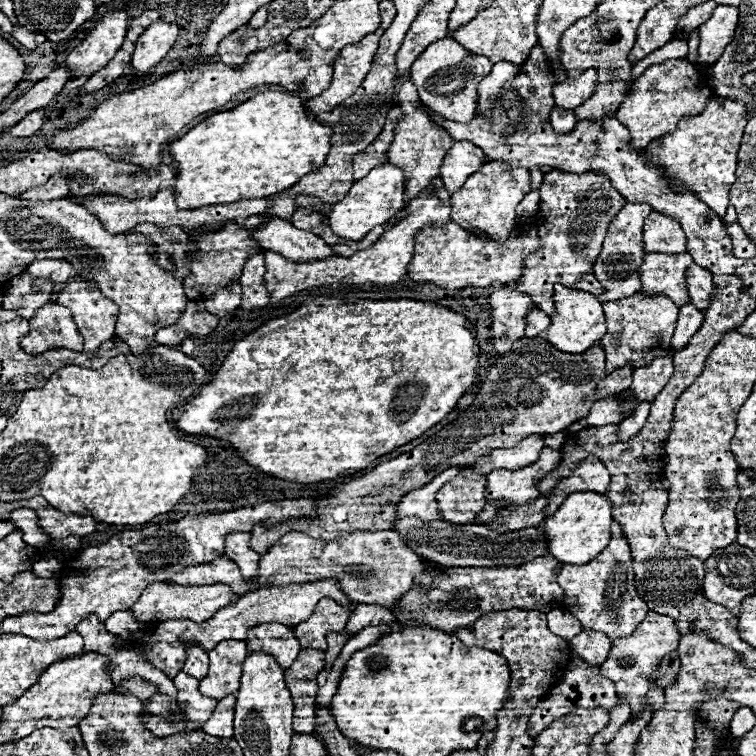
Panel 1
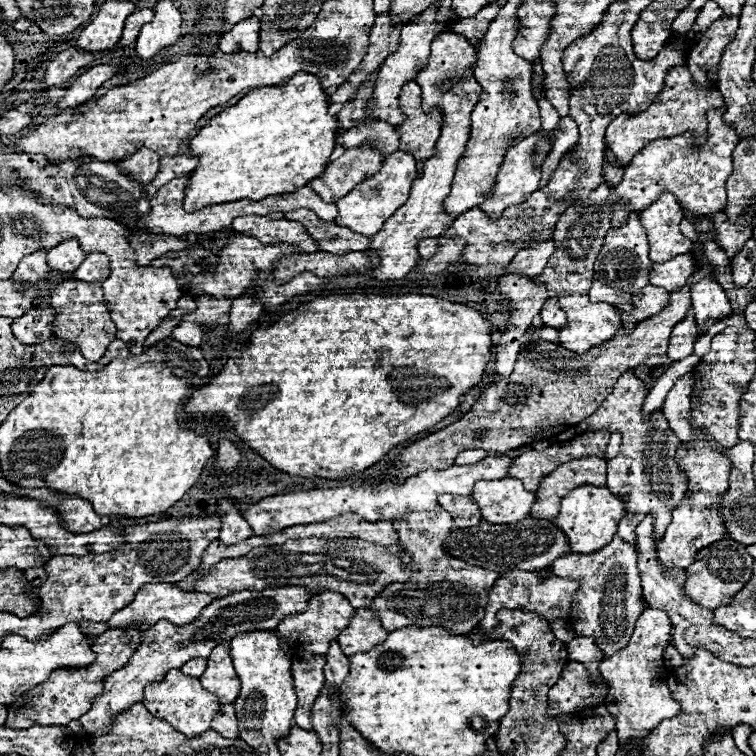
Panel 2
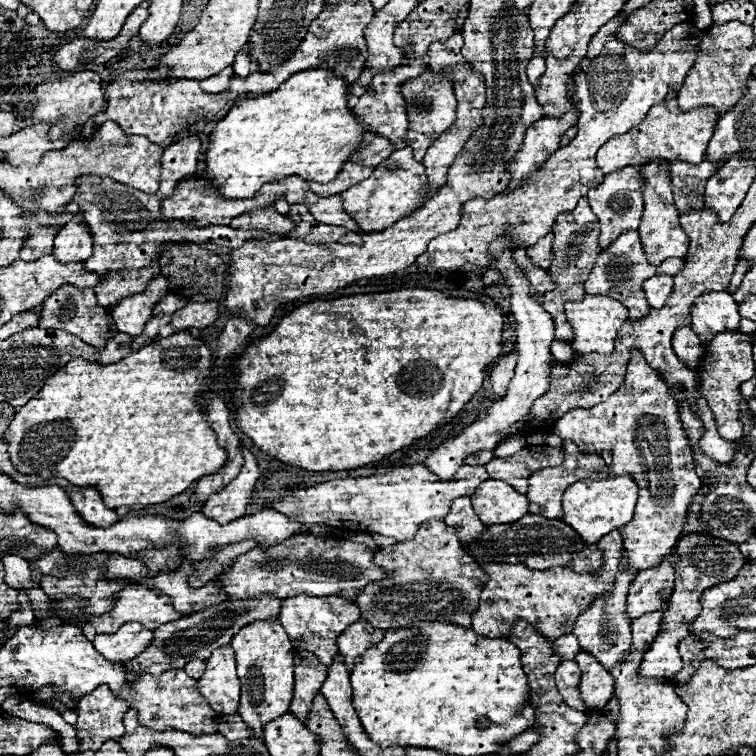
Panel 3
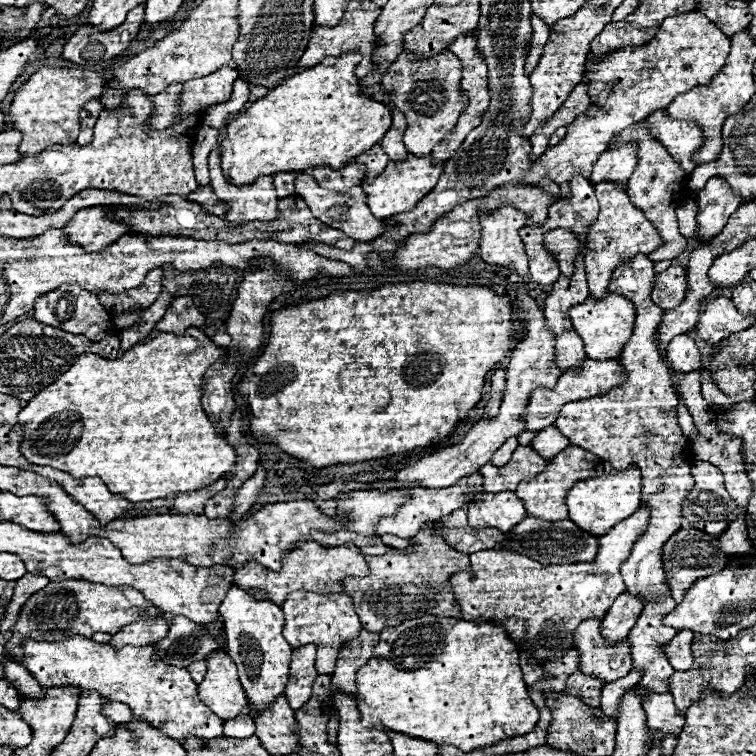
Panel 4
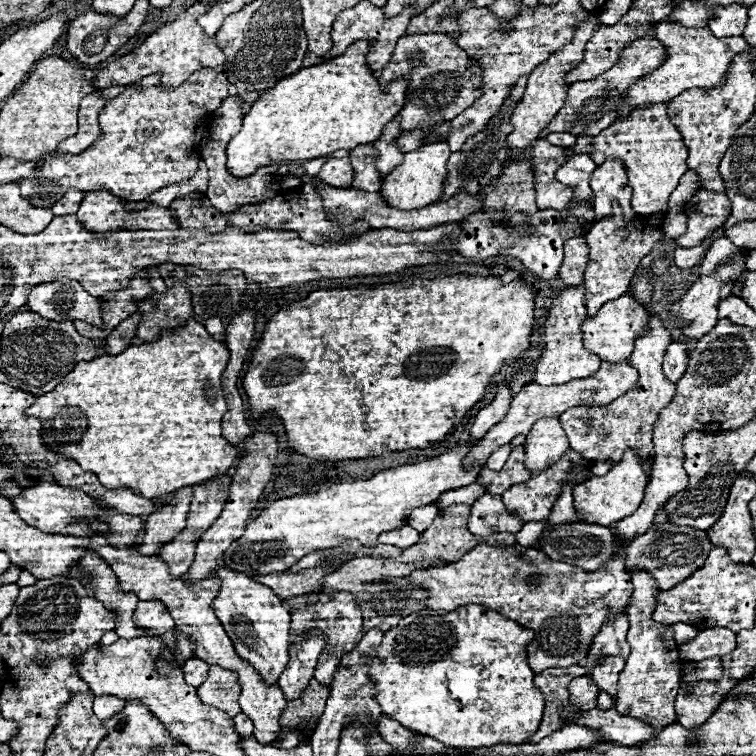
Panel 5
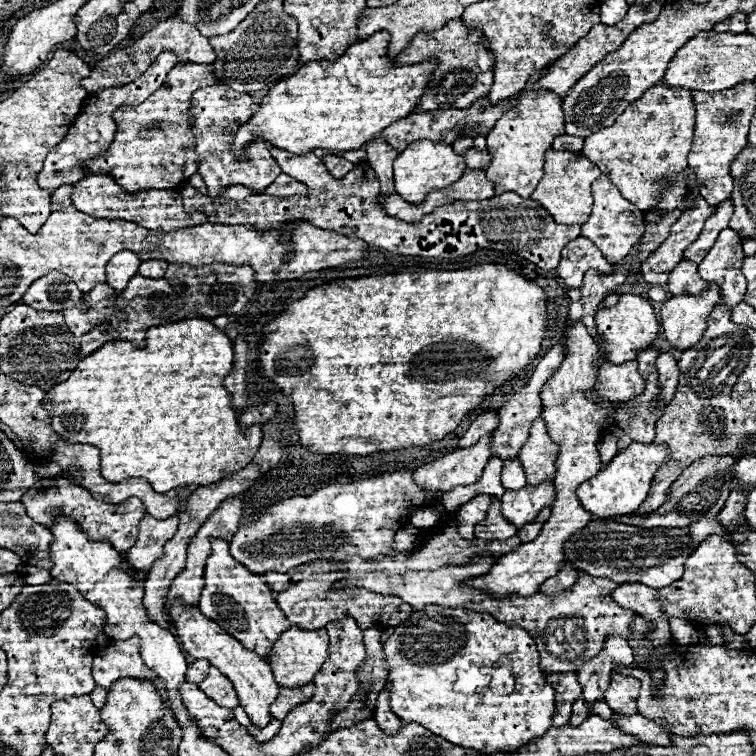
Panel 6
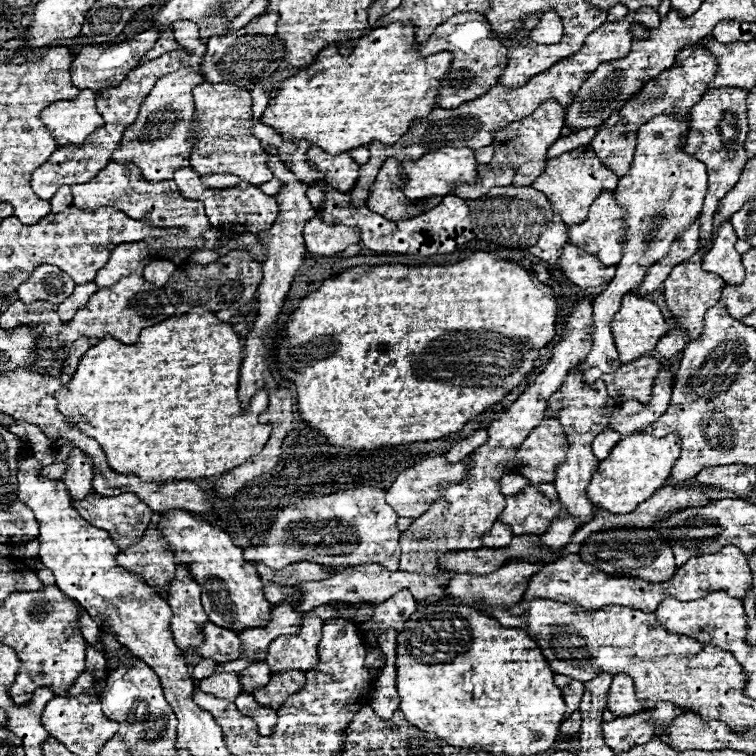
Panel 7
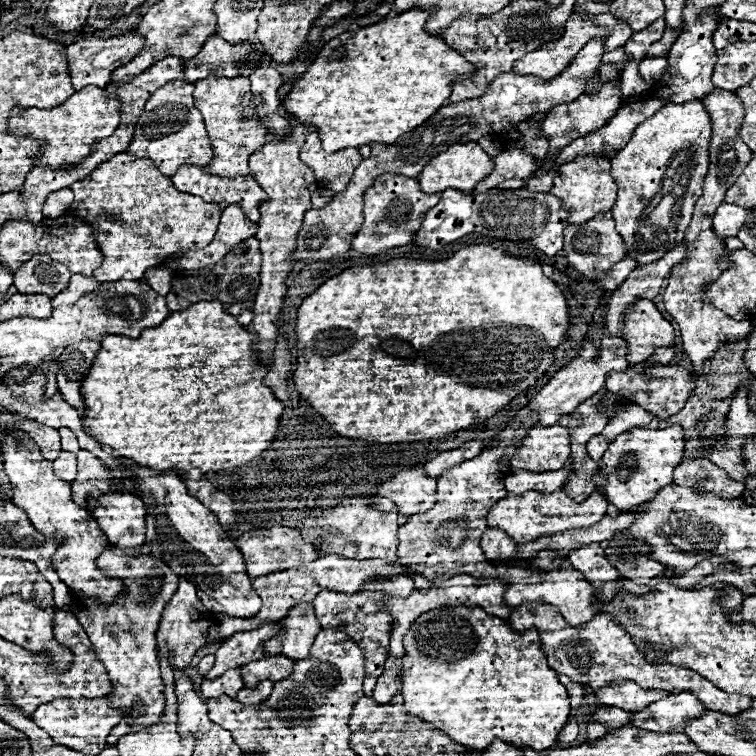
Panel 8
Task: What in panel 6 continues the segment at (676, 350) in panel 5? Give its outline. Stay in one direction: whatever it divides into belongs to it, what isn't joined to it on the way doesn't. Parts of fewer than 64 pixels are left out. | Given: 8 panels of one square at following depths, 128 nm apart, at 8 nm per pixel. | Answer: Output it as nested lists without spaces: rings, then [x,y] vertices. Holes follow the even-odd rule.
[[[670,352],[660,354],[660,358],[656,360],[656,368],[658,368],[658,380],[660,380],[660,398],[666,404],[666,402],[672,400],[674,390],[678,386],[680,368],[678,368],[676,358]]]

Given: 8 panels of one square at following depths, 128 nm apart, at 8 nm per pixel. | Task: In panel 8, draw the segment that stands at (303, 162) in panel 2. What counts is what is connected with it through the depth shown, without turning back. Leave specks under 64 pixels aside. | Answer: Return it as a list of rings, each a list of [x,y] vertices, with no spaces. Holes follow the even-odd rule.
[[[408,10],[368,28],[360,28],[356,32],[348,30],[330,40],[284,98],[284,112],[298,118],[300,124],[316,128],[322,148],[330,154],[342,148],[360,148],[370,142],[392,144],[398,136],[426,122],[446,104],[450,96],[448,86],[454,82],[454,76],[474,72],[474,66],[456,50],[448,48],[442,38],[428,36],[424,32],[424,24],[430,14],[430,10]]]

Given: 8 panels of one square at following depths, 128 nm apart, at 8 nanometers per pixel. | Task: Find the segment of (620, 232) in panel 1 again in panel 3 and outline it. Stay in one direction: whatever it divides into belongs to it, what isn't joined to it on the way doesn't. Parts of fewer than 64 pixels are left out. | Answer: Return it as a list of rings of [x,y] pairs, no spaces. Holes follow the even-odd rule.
[[[628,230],[626,234],[620,234],[620,238],[616,238],[616,242],[608,246],[608,250],[600,252],[598,262],[592,268],[592,274],[588,276],[588,282],[584,286],[586,286],[586,294],[590,296],[608,296],[622,302],[630,312],[630,320],[640,320],[650,312],[642,292],[642,284],[648,278],[652,278],[652,274],[656,274],[656,266],[646,262],[646,254],[642,250],[638,230],[634,232]]]

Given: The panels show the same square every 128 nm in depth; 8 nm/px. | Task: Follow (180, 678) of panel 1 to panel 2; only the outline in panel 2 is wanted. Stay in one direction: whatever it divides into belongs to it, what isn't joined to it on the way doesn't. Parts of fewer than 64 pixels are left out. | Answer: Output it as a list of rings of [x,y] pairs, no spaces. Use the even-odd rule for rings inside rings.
[[[170,670],[166,680],[152,682],[152,684],[146,686],[146,690],[144,690],[144,706],[156,718],[166,720],[174,730],[178,730],[178,732],[192,738],[192,736],[202,734],[202,732],[206,732],[210,728],[210,722],[212,722],[216,710],[220,708],[220,702],[216,702],[216,698],[212,698],[212,694],[208,694],[200,686],[198,678],[186,676],[180,670]]]

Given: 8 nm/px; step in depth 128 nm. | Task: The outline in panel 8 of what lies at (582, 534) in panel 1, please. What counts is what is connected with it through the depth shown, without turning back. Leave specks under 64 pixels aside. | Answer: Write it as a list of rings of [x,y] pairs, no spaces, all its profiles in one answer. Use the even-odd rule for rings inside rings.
[[[670,426],[664,430],[632,428],[614,438],[600,460],[600,472],[606,474],[606,500],[626,512],[644,502],[650,502],[664,486],[672,484],[672,472],[682,462],[684,430]]]

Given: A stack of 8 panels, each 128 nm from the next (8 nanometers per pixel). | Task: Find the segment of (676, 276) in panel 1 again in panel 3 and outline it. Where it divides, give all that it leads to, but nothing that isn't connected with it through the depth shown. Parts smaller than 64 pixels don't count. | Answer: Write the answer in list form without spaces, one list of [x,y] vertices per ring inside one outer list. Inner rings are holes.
[[[668,258],[656,268],[656,274],[672,274],[672,276],[676,276],[682,270],[682,266],[684,266],[684,258]]]

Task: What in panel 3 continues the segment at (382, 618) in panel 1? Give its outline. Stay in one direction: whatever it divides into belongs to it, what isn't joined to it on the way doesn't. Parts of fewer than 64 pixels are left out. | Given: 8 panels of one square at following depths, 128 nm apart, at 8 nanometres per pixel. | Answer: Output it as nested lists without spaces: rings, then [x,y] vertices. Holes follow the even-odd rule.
[[[364,618],[354,622],[344,634],[340,634],[338,650],[344,656],[348,670],[352,670],[356,664],[356,658],[362,656],[368,648],[376,646],[384,638],[384,634],[386,634],[384,630],[376,630],[374,626],[364,622]]]

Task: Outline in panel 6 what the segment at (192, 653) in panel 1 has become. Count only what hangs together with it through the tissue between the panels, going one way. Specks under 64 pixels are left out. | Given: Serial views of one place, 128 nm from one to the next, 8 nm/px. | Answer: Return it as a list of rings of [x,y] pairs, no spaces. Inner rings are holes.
[[[192,660],[188,664],[188,670],[186,670],[186,682],[192,682],[192,684],[200,684],[206,674],[208,674],[208,668],[210,664],[206,660]]]

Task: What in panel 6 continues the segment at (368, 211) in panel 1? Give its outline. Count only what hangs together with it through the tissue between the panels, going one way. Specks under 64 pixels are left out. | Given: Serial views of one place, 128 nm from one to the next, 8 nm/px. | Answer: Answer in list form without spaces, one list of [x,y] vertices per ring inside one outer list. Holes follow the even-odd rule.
[[[416,142],[416,146],[408,146],[408,150],[402,150],[394,162],[396,194],[400,194],[406,202],[420,204],[424,202],[428,192],[444,190],[444,186],[456,182],[462,176],[464,168],[464,158],[460,154],[454,154],[452,146],[436,146],[436,142]]]

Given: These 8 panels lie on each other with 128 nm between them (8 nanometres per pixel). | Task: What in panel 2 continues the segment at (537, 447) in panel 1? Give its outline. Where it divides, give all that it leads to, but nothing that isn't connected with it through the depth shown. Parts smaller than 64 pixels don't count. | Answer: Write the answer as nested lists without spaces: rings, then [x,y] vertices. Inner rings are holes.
[[[490,454],[484,460],[476,464],[466,466],[450,466],[448,470],[424,470],[420,474],[410,476],[404,484],[364,484],[360,488],[326,488],[326,490],[308,490],[308,492],[290,492],[282,496],[270,496],[262,498],[258,504],[250,506],[248,510],[242,510],[242,516],[248,520],[256,536],[280,532],[288,526],[296,524],[312,524],[312,522],[324,522],[336,516],[342,516],[346,512],[354,512],[368,522],[378,520],[394,520],[406,512],[428,512],[438,510],[438,494],[458,494],[458,496],[470,496],[472,488],[478,480],[498,480],[508,476],[508,466],[512,464],[512,458],[516,456],[496,456]]]

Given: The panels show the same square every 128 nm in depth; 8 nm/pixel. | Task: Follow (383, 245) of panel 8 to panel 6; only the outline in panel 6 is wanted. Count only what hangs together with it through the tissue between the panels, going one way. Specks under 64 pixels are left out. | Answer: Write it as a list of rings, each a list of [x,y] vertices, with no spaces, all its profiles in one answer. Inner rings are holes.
[[[374,138],[366,146],[366,154],[368,154],[368,164],[376,170],[376,176],[380,180],[380,190],[392,194],[394,192],[392,162],[398,156],[396,150],[392,150],[392,146],[388,146],[388,142],[384,142],[382,138]]]

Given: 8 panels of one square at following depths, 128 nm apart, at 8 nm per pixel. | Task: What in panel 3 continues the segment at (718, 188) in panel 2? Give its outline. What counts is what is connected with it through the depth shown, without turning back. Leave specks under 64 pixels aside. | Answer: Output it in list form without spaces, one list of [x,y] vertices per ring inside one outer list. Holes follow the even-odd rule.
[[[704,158],[700,164],[692,166],[684,160],[670,160],[668,162],[668,174],[670,174],[670,182],[672,182],[672,192],[674,192],[674,202],[676,202],[676,208],[680,212],[692,212],[692,210],[706,210],[704,206],[704,184],[700,182],[706,182],[712,174],[716,174],[718,168],[722,168],[724,164],[720,166],[712,166],[712,162],[708,162],[708,158]],[[626,166],[624,170],[616,170],[612,174],[606,174],[604,182],[598,188],[592,188],[588,192],[592,212],[600,220],[600,246],[602,248],[606,248],[610,242],[614,242],[622,232],[638,230],[642,210],[644,210],[642,190],[644,190],[642,166]]]

